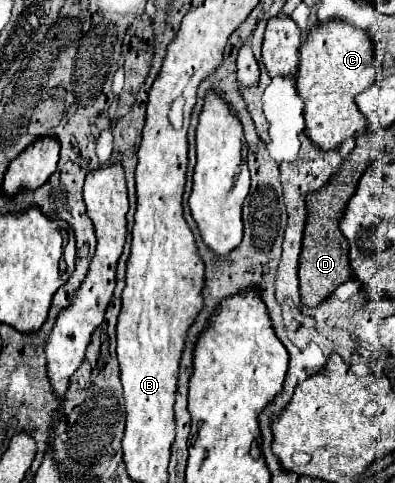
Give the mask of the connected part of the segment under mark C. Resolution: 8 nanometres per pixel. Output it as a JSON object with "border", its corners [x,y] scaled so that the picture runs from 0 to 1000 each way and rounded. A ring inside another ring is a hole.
{"border":[[[833,41],[797,54],[762,99],[757,149],[747,157],[752,190],[767,203],[772,277],[813,311],[843,311],[868,290],[894,286],[929,257],[899,215],[899,199],[954,166],[944,133],[944,87],[929,66],[868,41]]]}

